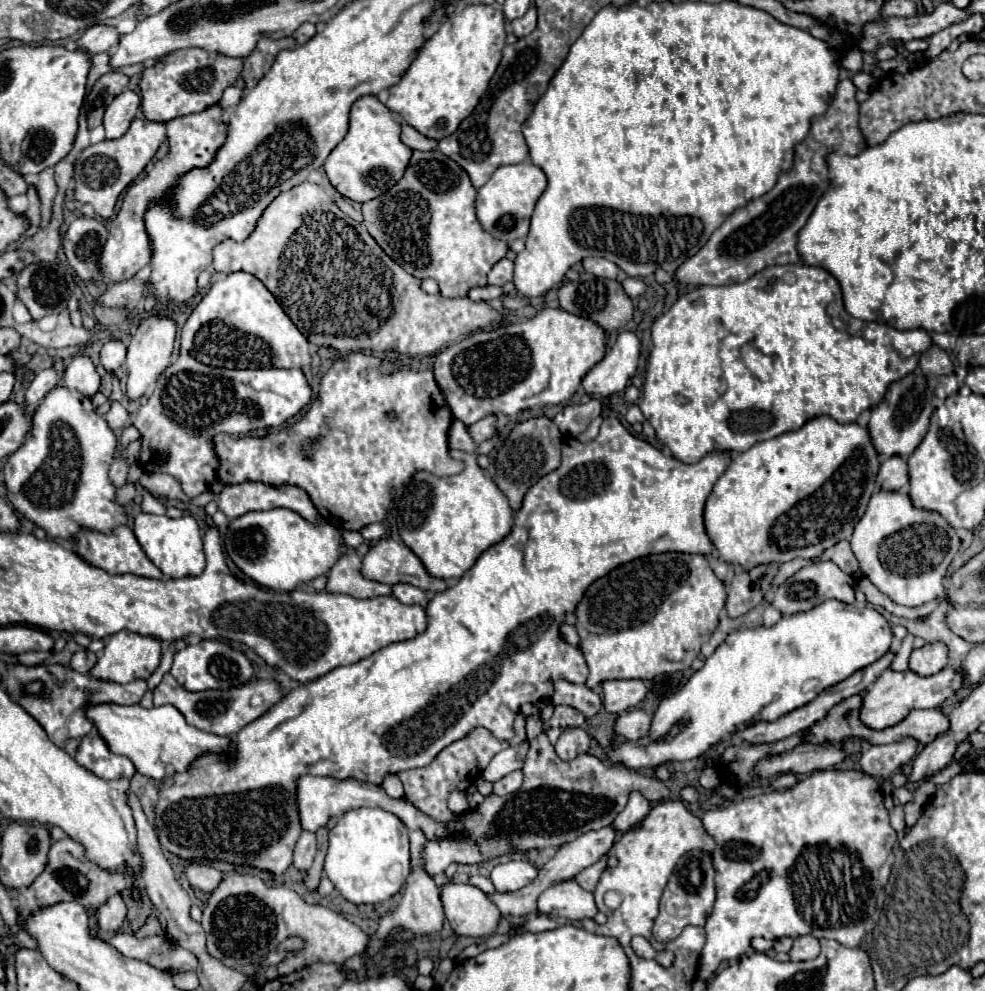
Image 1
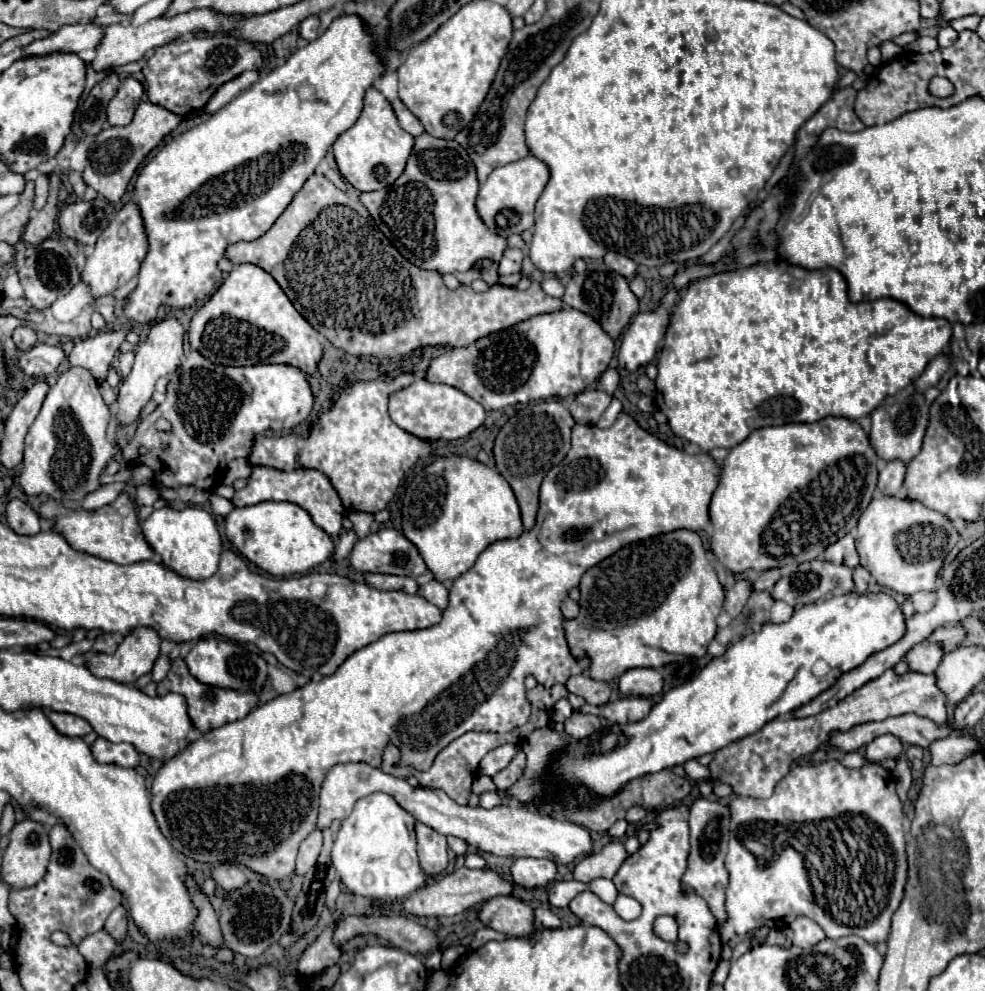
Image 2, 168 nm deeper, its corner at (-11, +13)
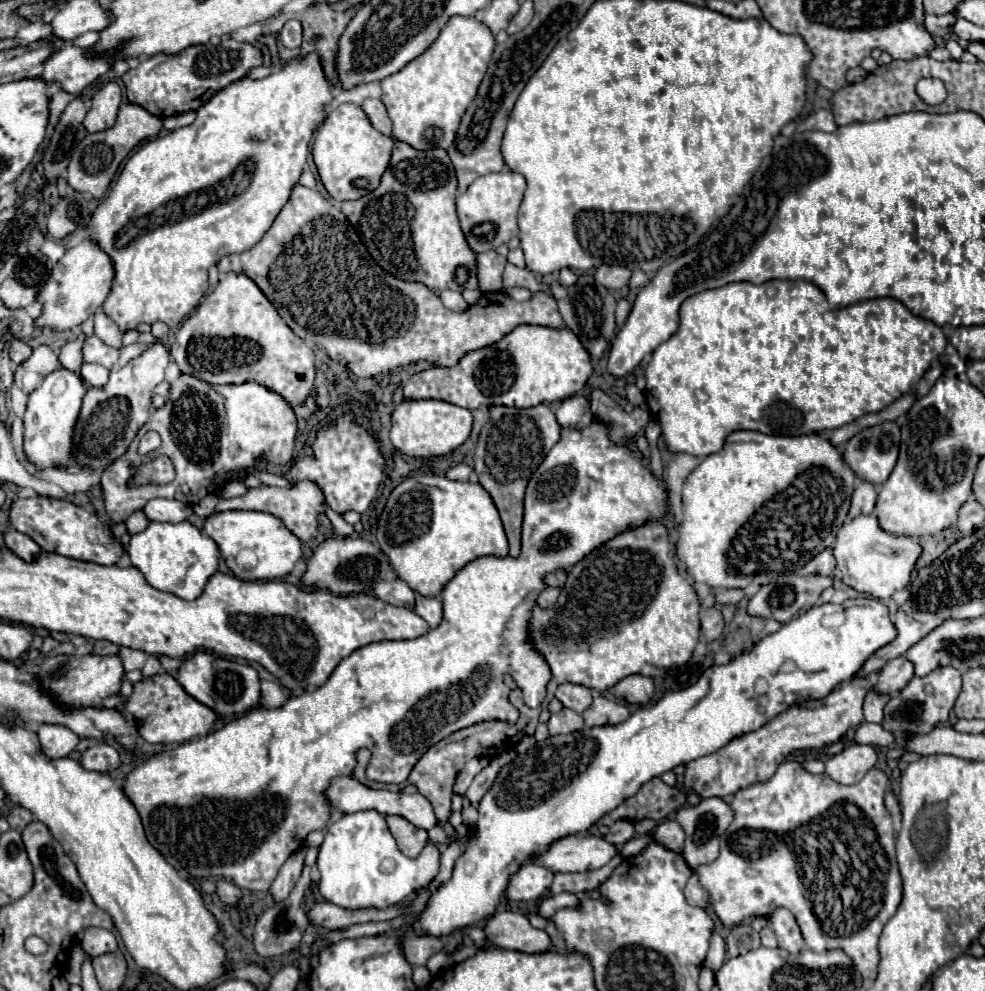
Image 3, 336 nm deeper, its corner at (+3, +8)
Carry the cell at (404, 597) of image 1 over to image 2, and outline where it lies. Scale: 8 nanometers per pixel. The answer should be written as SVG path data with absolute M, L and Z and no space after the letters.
M434 579L426 585L422 585L418 595L424 597L426 601L430 601L432 605L436 605L440 611L444 611L448 607L448 589L442 583L434 581Z

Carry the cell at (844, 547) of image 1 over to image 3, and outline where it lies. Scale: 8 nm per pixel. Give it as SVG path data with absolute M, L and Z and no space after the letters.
M826 548L824 552L820 552L818 556L814 556L802 570L800 574L802 576L808 576L808 574L822 574L822 576L830 576L836 568L836 558L834 558L834 552L832 548Z

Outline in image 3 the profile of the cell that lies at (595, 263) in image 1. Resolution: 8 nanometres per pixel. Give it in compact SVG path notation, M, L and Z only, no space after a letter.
M608 264L598 266L596 272L594 272L594 278L602 286L606 286L610 290L618 290L618 288L626 286L630 276L632 276L632 272L628 268L624 268L624 266L608 266Z

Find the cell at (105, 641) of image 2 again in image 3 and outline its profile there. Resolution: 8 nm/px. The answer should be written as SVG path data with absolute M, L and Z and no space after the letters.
M100 640L100 642L94 642L94 652L100 654L100 656L110 656L110 654L116 654L120 648L112 642L106 642L106 640Z

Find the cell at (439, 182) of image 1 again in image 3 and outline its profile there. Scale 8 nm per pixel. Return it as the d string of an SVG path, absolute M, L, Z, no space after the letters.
M394 140L394 152L388 170L382 176L380 186L354 202L342 202L340 208L348 216L350 224L360 234L360 240L366 244L372 258L390 274L402 280L414 280L426 284L430 290L456 290L462 292L466 288L476 290L476 252L468 246L464 232L458 224L456 216L456 172L454 166L442 148L432 150L416 150L406 142Z

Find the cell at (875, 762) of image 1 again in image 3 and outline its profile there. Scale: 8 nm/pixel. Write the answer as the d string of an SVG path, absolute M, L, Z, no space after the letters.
M852 744L826 760L826 774L840 784L856 784L870 768L876 766L876 762L878 754L874 746Z

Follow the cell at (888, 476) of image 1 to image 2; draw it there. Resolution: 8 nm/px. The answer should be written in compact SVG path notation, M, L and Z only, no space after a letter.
M902 461L880 463L878 467L878 491L882 495L900 495L906 475L906 465Z

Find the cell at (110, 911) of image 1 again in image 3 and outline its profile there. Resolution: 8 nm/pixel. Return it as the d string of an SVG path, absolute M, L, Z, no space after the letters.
M86 928L82 934L82 948L88 952L90 958L96 958L100 954L116 952L118 942L116 936L106 928Z

